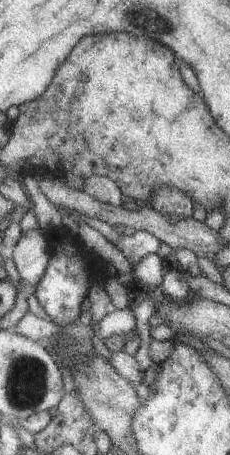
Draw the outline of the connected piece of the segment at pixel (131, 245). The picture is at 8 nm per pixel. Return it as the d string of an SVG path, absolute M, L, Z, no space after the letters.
M137 231L129 236L122 234L112 244L126 257L133 272L145 256L158 252L158 248L162 246L161 240L148 231Z

